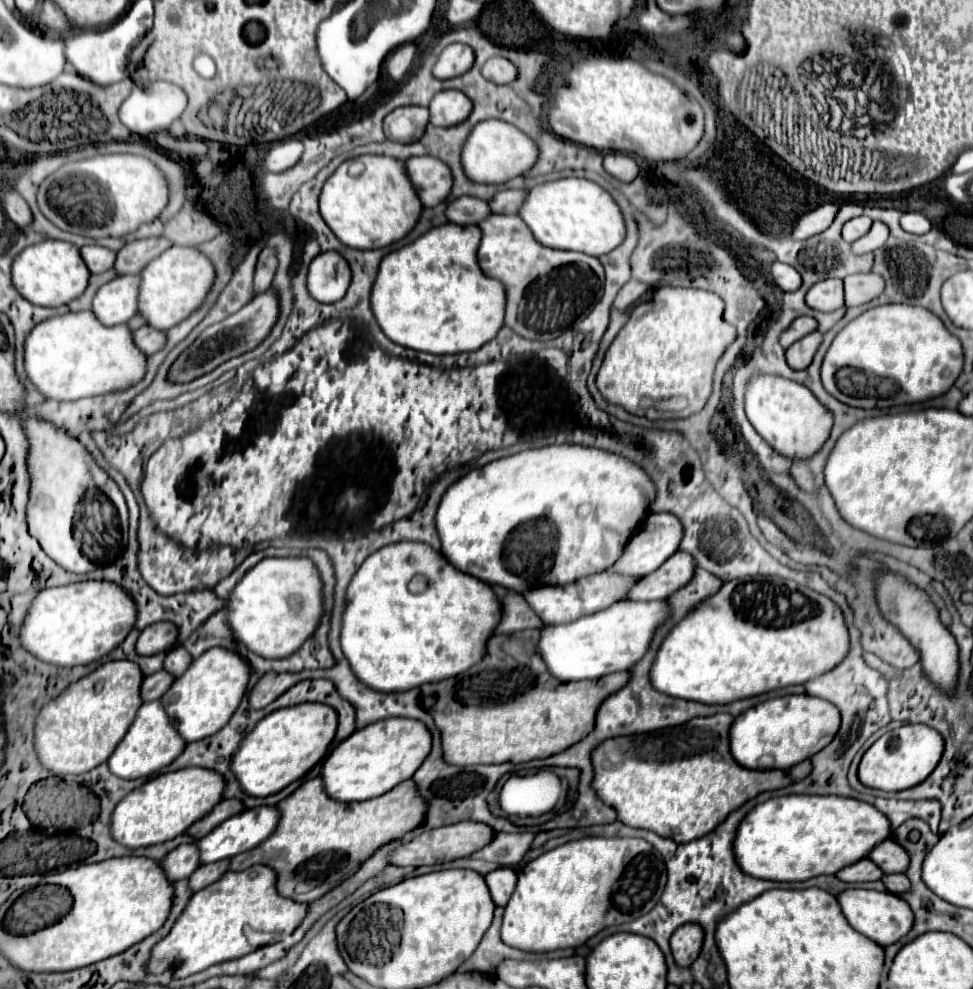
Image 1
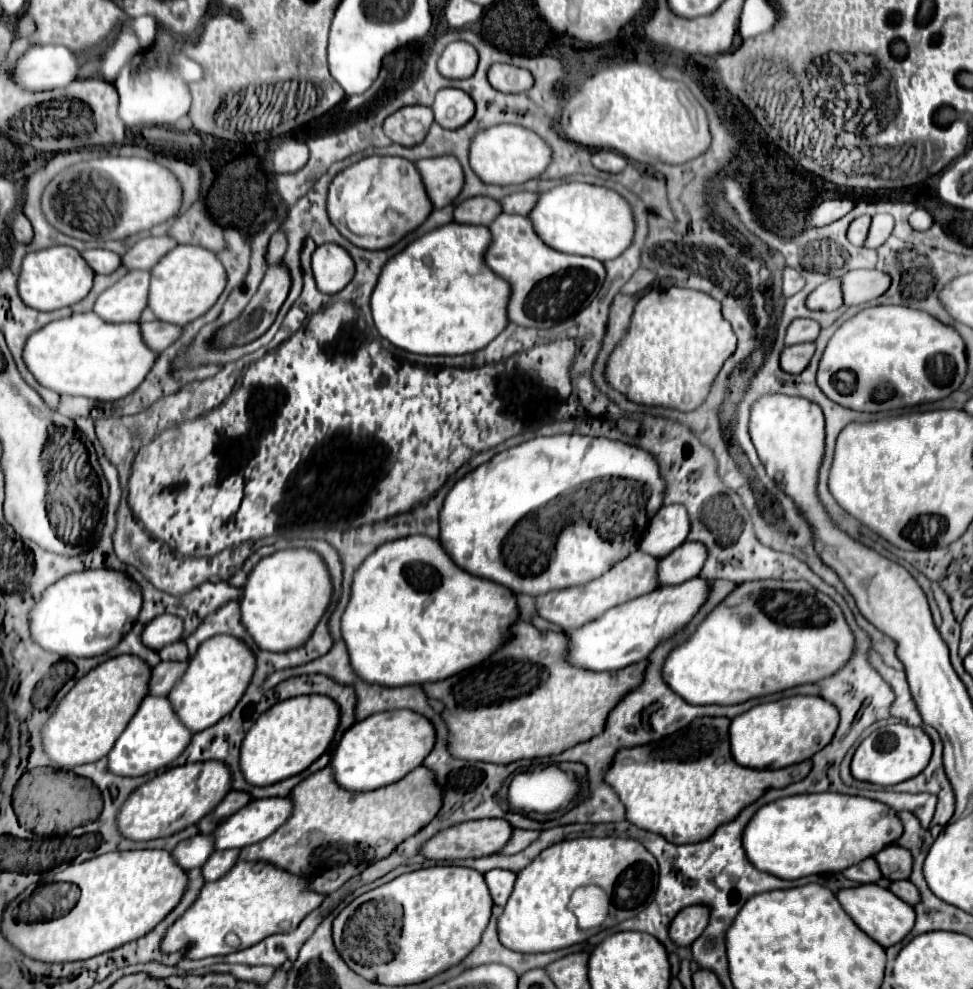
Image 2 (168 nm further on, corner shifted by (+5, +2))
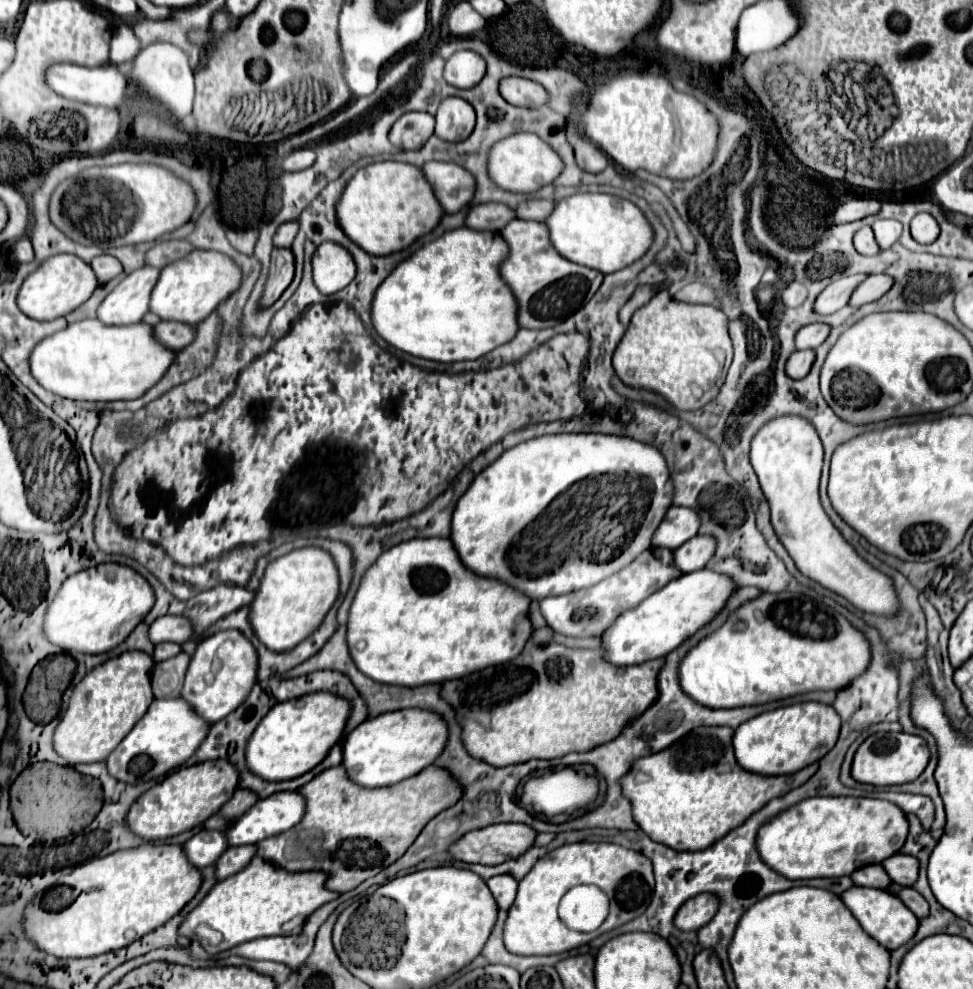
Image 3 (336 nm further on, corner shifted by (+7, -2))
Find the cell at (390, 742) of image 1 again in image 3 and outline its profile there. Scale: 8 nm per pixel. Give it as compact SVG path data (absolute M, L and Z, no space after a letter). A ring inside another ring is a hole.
M406 708L368 718L342 742L342 766L352 782L364 788L392 786L430 766L448 740L446 722L430 710Z

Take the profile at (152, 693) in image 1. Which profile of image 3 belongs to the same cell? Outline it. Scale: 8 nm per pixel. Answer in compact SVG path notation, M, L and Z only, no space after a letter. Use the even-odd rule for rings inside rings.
M180 652L176 658L156 662L152 668L152 690L154 698L178 698L184 682L190 656Z

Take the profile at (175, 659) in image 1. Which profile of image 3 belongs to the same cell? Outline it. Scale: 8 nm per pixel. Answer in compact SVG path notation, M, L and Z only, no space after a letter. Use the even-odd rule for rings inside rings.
M170 642L158 644L154 648L154 662L162 662L162 660L168 660L168 658L174 658L180 652L182 652L182 648L178 644L170 644Z

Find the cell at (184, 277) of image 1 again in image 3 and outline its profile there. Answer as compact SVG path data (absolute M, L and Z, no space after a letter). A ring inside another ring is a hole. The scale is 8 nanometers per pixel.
M192 250L186 258L180 258L160 270L160 278L152 290L150 312L162 320L188 322L190 326L202 322L212 310L218 308L240 286L240 268L224 254L210 250Z

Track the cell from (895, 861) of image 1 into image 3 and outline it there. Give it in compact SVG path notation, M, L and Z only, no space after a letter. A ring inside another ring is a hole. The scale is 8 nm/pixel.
M894 854L882 862L884 870L892 878L892 882L900 886L912 886L918 878L918 860L908 854Z

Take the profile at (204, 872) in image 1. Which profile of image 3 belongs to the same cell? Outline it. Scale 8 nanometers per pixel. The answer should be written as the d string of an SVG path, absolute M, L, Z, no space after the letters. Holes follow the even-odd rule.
M230 846L218 860L216 860L216 880L224 880L236 872L240 872L256 854L256 846Z

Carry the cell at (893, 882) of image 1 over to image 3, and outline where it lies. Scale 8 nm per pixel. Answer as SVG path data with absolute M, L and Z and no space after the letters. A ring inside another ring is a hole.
M902 888L898 892L898 898L918 916L918 918L924 918L928 916L928 902L922 898L922 894L918 894L914 888Z

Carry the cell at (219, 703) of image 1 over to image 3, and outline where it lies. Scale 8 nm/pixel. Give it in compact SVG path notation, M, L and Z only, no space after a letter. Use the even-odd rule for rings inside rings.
M238 630L216 632L214 636L204 638L198 644L188 666L180 698L184 698L200 718L204 718L208 724L214 724L226 718L246 700L256 682L256 670L256 648L244 638L244 634L240 634Z

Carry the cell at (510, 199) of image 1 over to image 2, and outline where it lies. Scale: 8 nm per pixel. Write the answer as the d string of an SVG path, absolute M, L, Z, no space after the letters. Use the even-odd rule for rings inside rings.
M516 192L510 194L502 200L502 210L508 214L520 214L520 216L528 216L532 212L532 208L538 202L538 194L536 192Z

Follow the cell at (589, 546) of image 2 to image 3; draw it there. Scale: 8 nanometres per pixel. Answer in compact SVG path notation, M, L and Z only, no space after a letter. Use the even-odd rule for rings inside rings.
M606 434L538 436L506 450L496 462L484 468L460 496L452 514L450 540L462 564L474 574L496 580L504 578L504 550L508 550L508 542L512 542L512 538L520 534L520 530L524 530L532 518L546 510L546 504L552 502L552 498L570 488L572 482L578 482L580 478L592 478L592 474L632 474L632 478L640 478L640 494L648 492L648 500L640 498L640 502L644 502L644 518L640 518L640 530L634 534L636 538L632 536L630 546L624 546L624 550L620 550L620 554L616 554L616 558L606 564L568 558L568 562L564 562L556 574L544 574L540 582L528 582L528 598L542 600L546 596L560 596L580 588L590 588L592 584L598 584L600 580L624 568L634 556L650 548L652 534L672 504L674 488L666 460L654 446L632 438Z

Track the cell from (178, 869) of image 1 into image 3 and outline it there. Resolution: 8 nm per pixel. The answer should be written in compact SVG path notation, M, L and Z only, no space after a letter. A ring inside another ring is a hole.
M202 828L198 834L194 834L186 844L184 844L184 852L186 858L192 866L196 868L206 868L212 866L216 862L216 858L220 858L220 854L228 848L226 836L222 832L216 830L206 830Z

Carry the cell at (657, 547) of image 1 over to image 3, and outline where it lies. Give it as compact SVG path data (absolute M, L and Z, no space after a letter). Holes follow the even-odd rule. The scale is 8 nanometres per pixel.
M670 506L666 512L666 518L658 526L652 538L654 548L668 548L676 550L684 542L688 542L692 536L698 534L698 514L690 508L680 508L680 506Z

